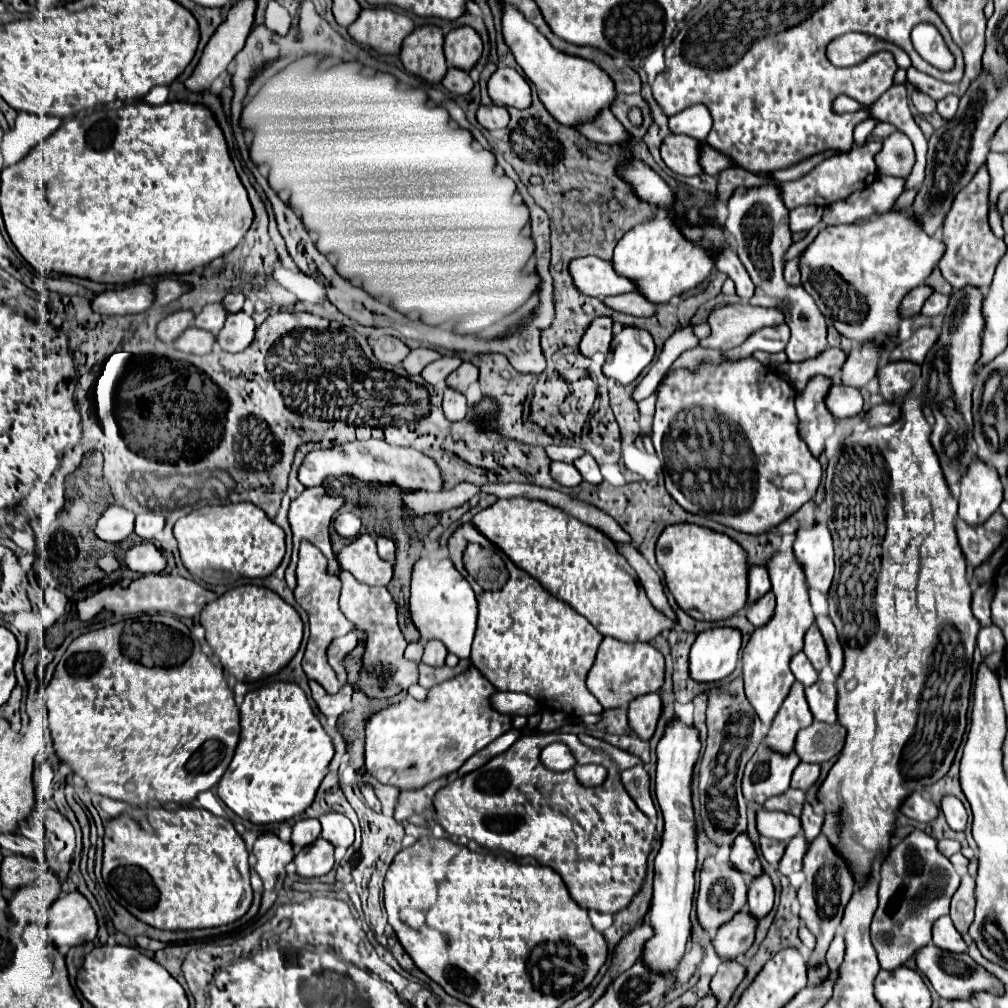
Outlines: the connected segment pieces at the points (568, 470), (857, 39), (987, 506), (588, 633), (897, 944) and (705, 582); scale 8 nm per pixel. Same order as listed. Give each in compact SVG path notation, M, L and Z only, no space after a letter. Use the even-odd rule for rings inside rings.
M552 462L550 464L550 474L554 478L554 482L562 484L562 486L578 486L582 482L582 476L578 474L578 470L572 466L572 464L566 464L566 462Z
M844 34L832 40L828 44L828 60L834 66L842 66L842 68L856 66L880 50L892 52L896 58L896 64L906 70L906 56L902 56L904 52L898 46L878 40L876 36L870 36L870 34Z
M974 460L960 480L958 516L968 524L984 522L1002 502L1002 482L994 476L994 468L986 468L982 460Z
M510 562L510 578L498 592L482 592L482 588L472 588L478 600L478 628L472 642L470 662L474 668L488 678L488 682L502 692L524 692L534 700L542 702L552 710L562 710L566 716L582 716L582 714L600 714L602 706L588 692L584 680L594 662L596 650L602 642L602 634L576 610L572 610L566 602L548 594L538 580L534 580L524 570L516 568Z
M914 830L896 844L880 868L880 904L872 920L872 944L884 970L898 968L920 948L930 944L934 920L948 914L950 898L960 884L952 862L940 852L938 840Z
M670 524L656 542L656 560L676 604L694 620L726 620L746 604L748 562L730 536L696 524Z

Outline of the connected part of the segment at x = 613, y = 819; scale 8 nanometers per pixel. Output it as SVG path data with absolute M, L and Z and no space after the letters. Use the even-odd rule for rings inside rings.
M550 732L540 736L522 736L506 752L492 758L482 768L456 778L446 788L440 788L434 796L436 820L450 836L466 836L468 840L478 842L482 848L502 848L510 854L532 856L542 866L554 868L564 884L568 886L570 896L586 910L610 912L616 914L624 910L632 898L640 892L646 878L646 860L652 850L656 826L634 808L628 792L618 780L618 766L608 764L602 754L584 746L576 734ZM552 742L562 742L570 748L576 762L582 764L604 764L608 770L606 780L600 786L582 786L574 770L554 772L540 762L540 752Z

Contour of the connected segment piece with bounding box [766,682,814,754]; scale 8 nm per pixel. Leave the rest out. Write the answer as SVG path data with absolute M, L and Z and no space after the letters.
M794 682L790 694L786 696L782 708L778 710L774 722L772 722L770 730L768 730L766 744L776 752L788 754L794 748L796 732L800 728L810 726L812 720L814 718L810 714L806 698L804 698L804 686Z

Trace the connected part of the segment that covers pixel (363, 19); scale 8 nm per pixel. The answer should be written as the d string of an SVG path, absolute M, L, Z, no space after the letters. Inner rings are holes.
M366 8L348 28L356 42L390 56L400 54L402 42L412 30L414 22L406 14L392 8Z

